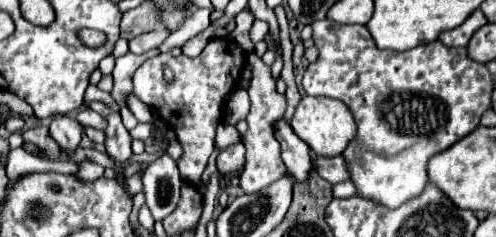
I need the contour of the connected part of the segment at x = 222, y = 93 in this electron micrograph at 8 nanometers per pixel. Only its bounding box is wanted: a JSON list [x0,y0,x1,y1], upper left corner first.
[134,38,246,184]

